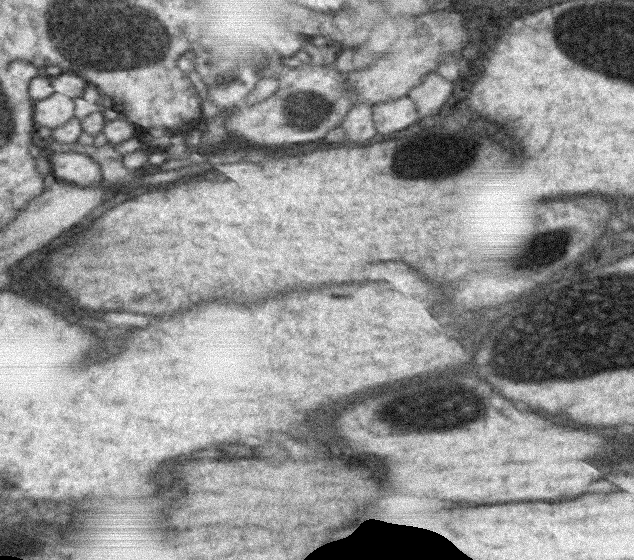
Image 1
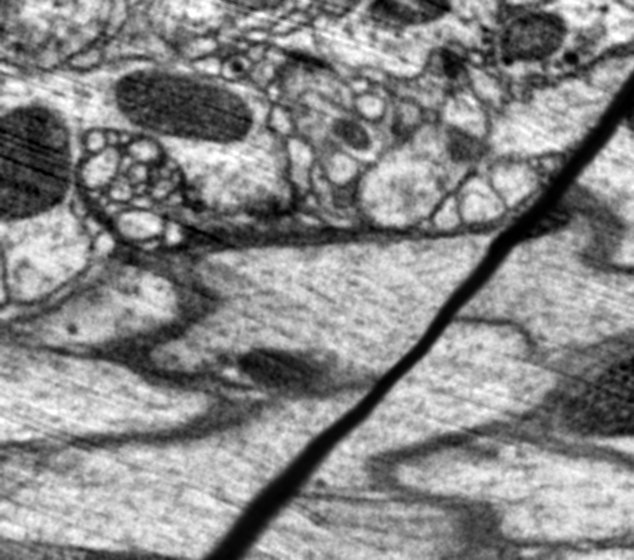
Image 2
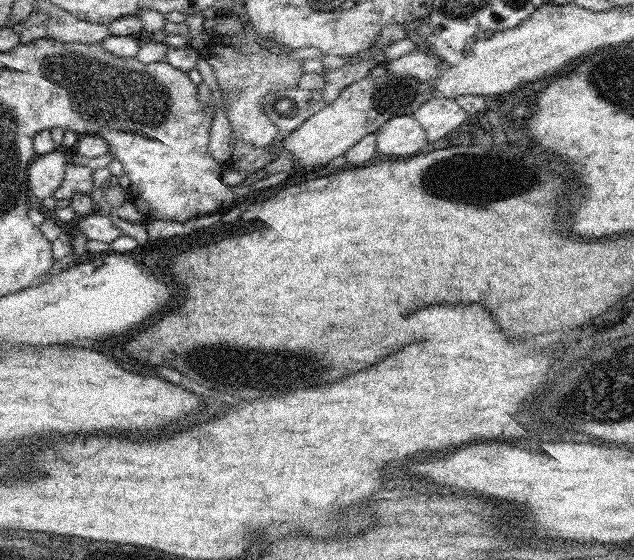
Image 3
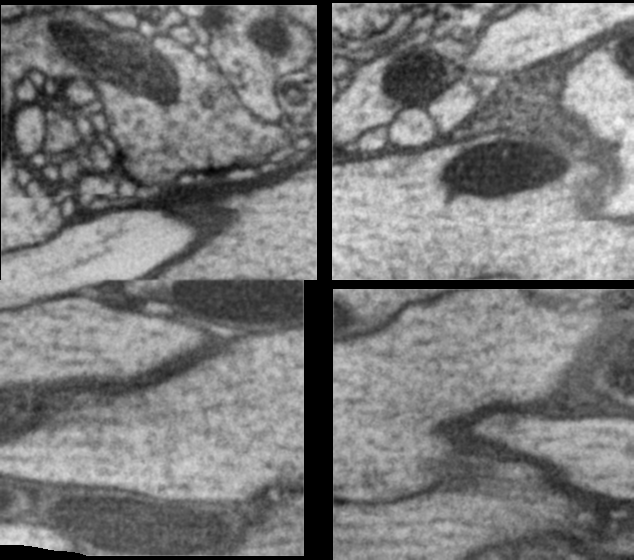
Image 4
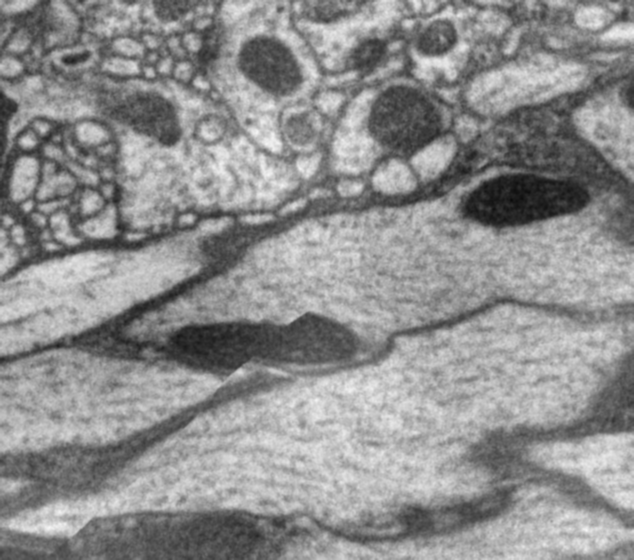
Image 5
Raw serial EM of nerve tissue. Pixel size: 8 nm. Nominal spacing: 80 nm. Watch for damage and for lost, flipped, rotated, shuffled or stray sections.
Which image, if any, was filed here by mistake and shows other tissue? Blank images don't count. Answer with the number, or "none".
none

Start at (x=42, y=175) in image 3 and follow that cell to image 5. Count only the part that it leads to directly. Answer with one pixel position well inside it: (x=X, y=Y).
(x=25, y=178)

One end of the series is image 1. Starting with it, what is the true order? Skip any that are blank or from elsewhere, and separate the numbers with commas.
1, 2, 3, 4, 5

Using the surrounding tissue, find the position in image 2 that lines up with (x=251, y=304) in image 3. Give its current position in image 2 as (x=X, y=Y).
(x=305, y=309)

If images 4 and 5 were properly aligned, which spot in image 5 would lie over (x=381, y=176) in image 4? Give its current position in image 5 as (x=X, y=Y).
(x=364, y=228)

